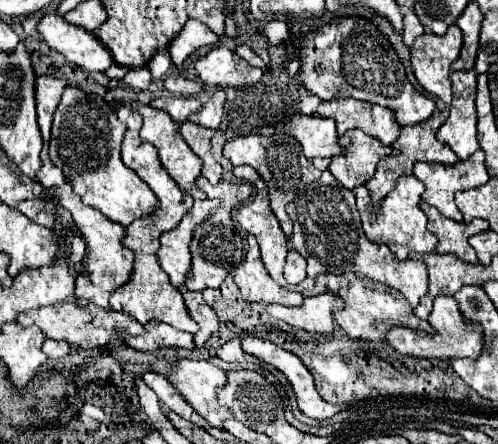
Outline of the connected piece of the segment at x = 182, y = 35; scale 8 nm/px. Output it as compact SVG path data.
M187 21L183 31L179 31L179 35L171 41L169 45L169 53L173 63L179 67L193 51L197 51L199 47L207 47L207 45L215 45L219 41L219 37L207 29L207 25L203 25L201 21Z

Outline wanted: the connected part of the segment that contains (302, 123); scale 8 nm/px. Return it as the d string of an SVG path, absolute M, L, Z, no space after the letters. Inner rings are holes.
M297 113L275 124L275 128L281 130L286 123L289 125L289 133L301 143L307 159L335 157L343 151L343 147L337 143L335 121L331 119Z

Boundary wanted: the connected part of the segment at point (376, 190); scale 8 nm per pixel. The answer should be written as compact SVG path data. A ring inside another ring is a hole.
M445 107L443 111L435 111L427 121L421 121L421 125L407 125L407 127L401 127L401 135L399 139L391 145L397 155L387 155L383 157L379 163L377 163L377 171L373 175L373 179L367 183L369 191L371 191L371 197L375 203L379 203L393 187L395 187L395 181L401 177L401 175L411 175L413 173L413 165L417 161L427 161L427 163L443 163L443 165L453 165L459 157L455 157L455 151L451 147L447 147L445 143L437 141L435 133L437 129L443 125L443 121L447 119L449 115L449 109Z

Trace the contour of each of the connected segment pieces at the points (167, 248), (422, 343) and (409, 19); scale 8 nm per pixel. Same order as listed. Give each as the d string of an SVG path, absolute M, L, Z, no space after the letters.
M187 213L181 223L161 235L161 247L157 251L157 261L171 277L171 283L175 287L181 287L185 283L185 277L191 269L191 253L189 253L189 241L193 233L193 221Z
M451 295L435 297L435 305L433 305L433 311L429 315L429 325L433 327L433 333L427 333L421 329L405 329L405 327L387 329L385 341L403 355L429 357L429 359L433 357L433 359L443 359L443 361L455 359L455 357L475 359L481 353L481 329L479 329L479 325L463 323L459 307L455 305L455 299Z
M413 11L403 17L403 41L405 41L407 47L411 47L413 41L415 41L415 37L419 37L423 31L425 31L425 29L423 29L423 25L419 23L419 19L415 17Z

